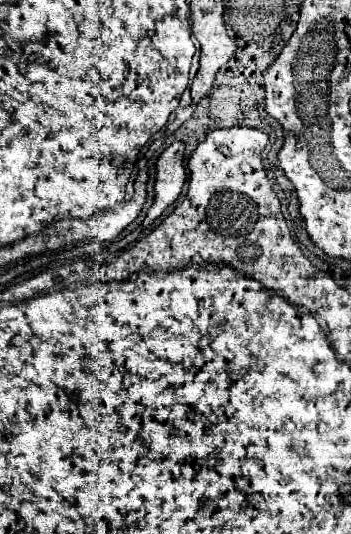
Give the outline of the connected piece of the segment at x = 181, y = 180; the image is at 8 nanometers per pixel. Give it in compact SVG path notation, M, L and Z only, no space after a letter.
M173 141L157 159L157 175L155 175L155 197L153 205L147 211L143 225L153 223L183 191L185 185L185 169L183 169L185 145L181 141Z

